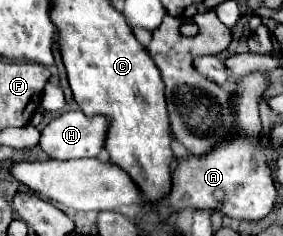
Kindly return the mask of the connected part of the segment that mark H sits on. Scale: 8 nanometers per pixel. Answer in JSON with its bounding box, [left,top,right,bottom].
[39,111,107,159]

